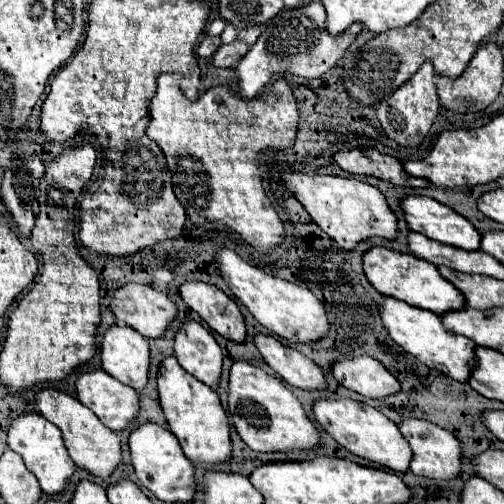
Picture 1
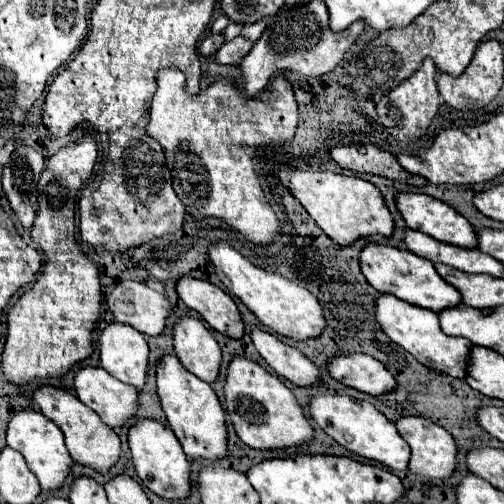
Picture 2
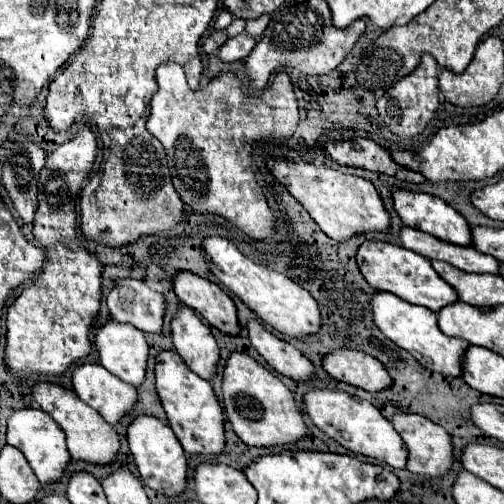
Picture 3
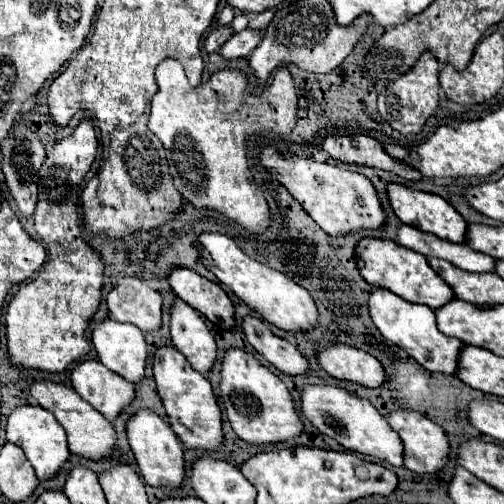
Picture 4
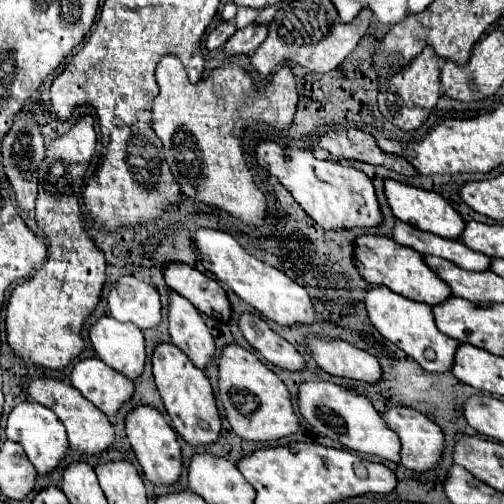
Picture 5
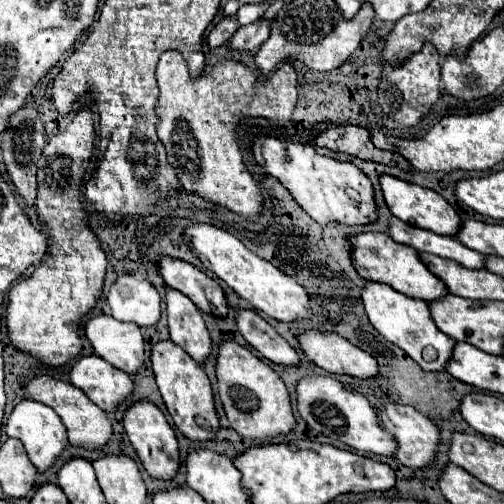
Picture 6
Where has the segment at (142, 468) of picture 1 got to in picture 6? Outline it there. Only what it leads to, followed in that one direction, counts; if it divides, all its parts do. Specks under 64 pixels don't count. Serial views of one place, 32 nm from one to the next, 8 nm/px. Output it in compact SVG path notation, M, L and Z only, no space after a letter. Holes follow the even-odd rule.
M138 400L132 406L128 406L124 412L124 430L126 430L132 446L136 448L144 468L150 472L152 478L164 478L164 480L174 478L174 474L178 472L178 466L180 466L176 434L174 434L172 426L168 424L166 416L162 414L162 410L154 402Z

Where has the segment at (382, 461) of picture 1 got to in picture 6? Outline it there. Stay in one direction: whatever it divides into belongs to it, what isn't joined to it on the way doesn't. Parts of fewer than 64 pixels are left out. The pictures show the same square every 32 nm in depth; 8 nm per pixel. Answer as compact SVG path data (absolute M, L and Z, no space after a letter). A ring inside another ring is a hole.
M334 376L302 378L296 386L296 402L298 402L296 408L298 408L300 416L312 430L316 430L332 440L338 440L354 450L360 450L360 452L372 452L372 454L382 454L382 456L394 454L396 444L392 444L392 436L388 436L380 428L372 404L360 392L344 386Z

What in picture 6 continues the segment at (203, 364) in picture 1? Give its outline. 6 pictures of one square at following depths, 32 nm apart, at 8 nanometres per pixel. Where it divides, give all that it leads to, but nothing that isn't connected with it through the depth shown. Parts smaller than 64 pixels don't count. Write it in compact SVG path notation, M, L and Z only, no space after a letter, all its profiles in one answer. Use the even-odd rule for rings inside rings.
M166 286L166 304L170 340L182 346L198 364L202 364L208 358L212 346L202 312L188 296L170 286Z

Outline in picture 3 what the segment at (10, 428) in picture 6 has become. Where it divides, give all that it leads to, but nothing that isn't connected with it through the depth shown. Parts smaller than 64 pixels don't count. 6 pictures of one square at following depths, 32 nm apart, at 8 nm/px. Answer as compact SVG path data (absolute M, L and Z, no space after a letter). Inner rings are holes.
M20 408L8 420L8 444L20 448L30 462L40 484L52 484L60 480L66 464L70 462L70 452L66 448L66 436L56 420L40 408Z

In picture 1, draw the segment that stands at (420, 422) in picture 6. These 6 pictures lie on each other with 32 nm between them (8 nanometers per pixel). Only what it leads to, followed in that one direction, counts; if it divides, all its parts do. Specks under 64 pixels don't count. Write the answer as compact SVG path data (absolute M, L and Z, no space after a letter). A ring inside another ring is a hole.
M406 418L398 424L400 434L408 440L414 456L410 462L410 470L418 476L426 478L438 478L438 480L450 480L460 474L460 442L454 438L452 432L418 418Z

